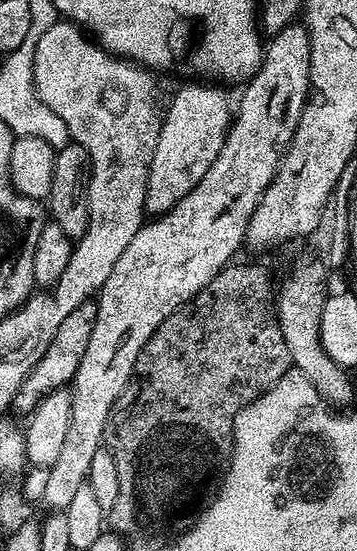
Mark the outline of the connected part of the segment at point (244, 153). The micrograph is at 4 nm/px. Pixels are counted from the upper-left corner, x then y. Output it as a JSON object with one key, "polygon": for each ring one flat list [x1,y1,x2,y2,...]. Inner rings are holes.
{"polygon":[[297,21,291,23,286,29,282,29,282,33,271,36,270,42,265,46,264,60,260,62,260,68,258,68,255,75,243,84,242,90,244,92,240,95,240,104,237,107,235,104,234,118,231,120,228,135,224,138,224,144,218,153,218,157,214,157,214,165,210,165,210,169,206,169,206,177,202,177,202,181,198,181,198,185,194,185,194,189,186,197,182,197,182,201,178,201,178,205,174,205,164,215,159,215,151,221,145,222,144,226,138,229,138,233,134,233,134,238,130,240,130,245,126,245,125,251,122,252,122,257,118,257,118,262,114,264,114,270,110,272,110,277,106,277,106,281,100,286,98,298,95,300,96,320,94,321,94,329,90,332,90,341,86,344,86,353,82,356,82,362,79,363,70,384,70,394,72,397,70,401,70,426,66,428,66,438,64,439,64,444,62,444,62,449,58,453,58,461,54,461,54,465,48,468,49,476,47,478,45,495,42,500,43,506,46,505,53,512,60,513,70,505,70,500,75,496,76,490,88,478,90,461,94,461,94,453,98,453,98,449,104,442,104,426,110,417,110,409,114,405,114,401,118,401,122,389,126,389,126,385,132,376,134,361,138,361,138,353,142,353,146,341,150,341,150,337,156,332,158,325,162,325,162,321,166,321,166,317,174,314,183,303,189,303,203,287,210,285,210,281,214,281,216,274,223,267,229,266,237,258,236,250,240,246,242,248,245,246,250,217,254,217,254,209,258,205,262,193,266,193,266,189,274,181,274,177,280,168,280,163,284,160,284,154,287,153,290,141,294,137,294,129,298,129,298,121,302,117,304,103,308,100,309,81,310,37,308,36,307,26,303,22]]}

